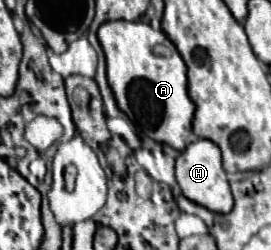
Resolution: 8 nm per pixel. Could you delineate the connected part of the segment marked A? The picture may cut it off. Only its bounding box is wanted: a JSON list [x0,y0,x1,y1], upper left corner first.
[98,21,196,151]

